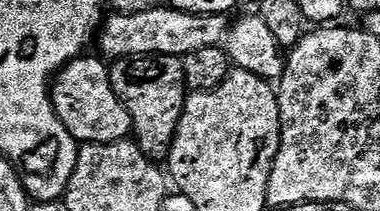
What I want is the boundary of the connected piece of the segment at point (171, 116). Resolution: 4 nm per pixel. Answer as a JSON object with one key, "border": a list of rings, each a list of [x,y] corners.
{"border":[[[133,56],[130,60],[117,60],[109,67],[110,82],[114,86],[114,94],[120,96],[120,103],[132,119],[131,135],[135,144],[153,162],[167,161],[174,134],[178,130],[178,122],[182,118],[182,110],[186,99],[182,59],[178,56]]]}

